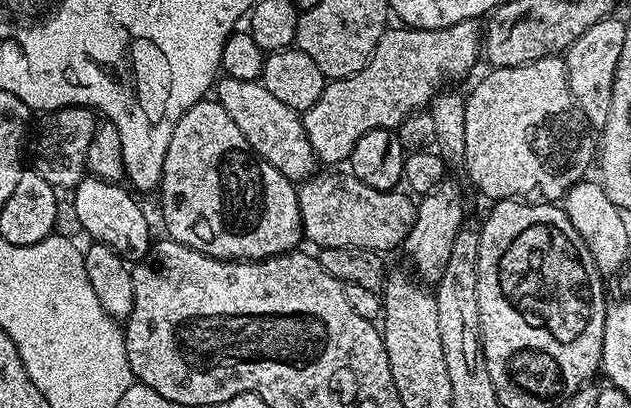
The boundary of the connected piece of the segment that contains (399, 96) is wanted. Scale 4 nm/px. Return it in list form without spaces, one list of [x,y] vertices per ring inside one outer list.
[[[468,18],[463,20],[459,24],[451,24],[447,28],[442,30],[414,30],[404,24],[398,25],[398,30],[393,30],[394,28],[386,29],[385,35],[379,40],[379,44],[375,48],[375,52],[369,58],[369,63],[367,63],[362,70],[355,72],[349,78],[339,78],[333,81],[330,81],[326,85],[323,96],[320,100],[315,103],[311,109],[304,111],[303,121],[305,123],[305,131],[307,132],[307,140],[311,140],[311,148],[316,152],[318,159],[322,163],[325,162],[342,162],[344,163],[350,156],[351,152],[355,148],[355,144],[359,144],[359,140],[363,136],[367,136],[367,132],[372,130],[391,130],[396,131],[397,126],[401,123],[404,118],[411,116],[412,114],[417,113],[419,110],[426,109],[429,106],[430,102],[436,95],[438,91],[446,85],[445,78],[461,78],[473,65],[476,64],[477,58],[482,57],[483,54],[483,26],[478,19]]]

